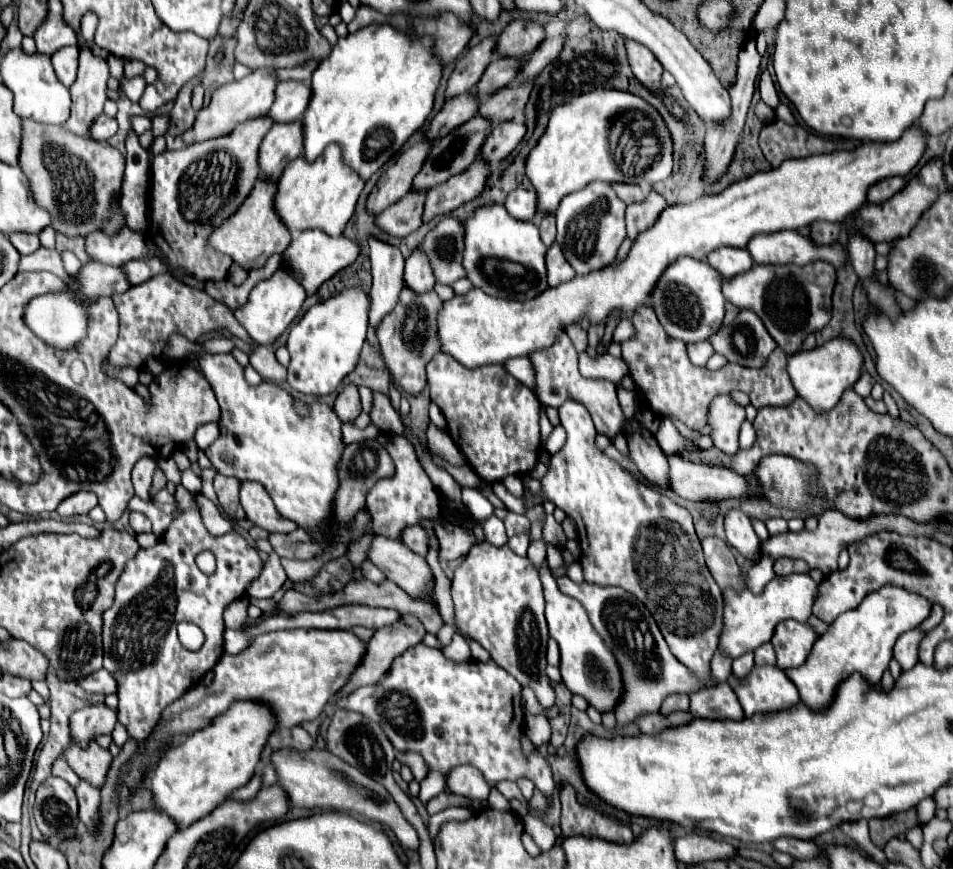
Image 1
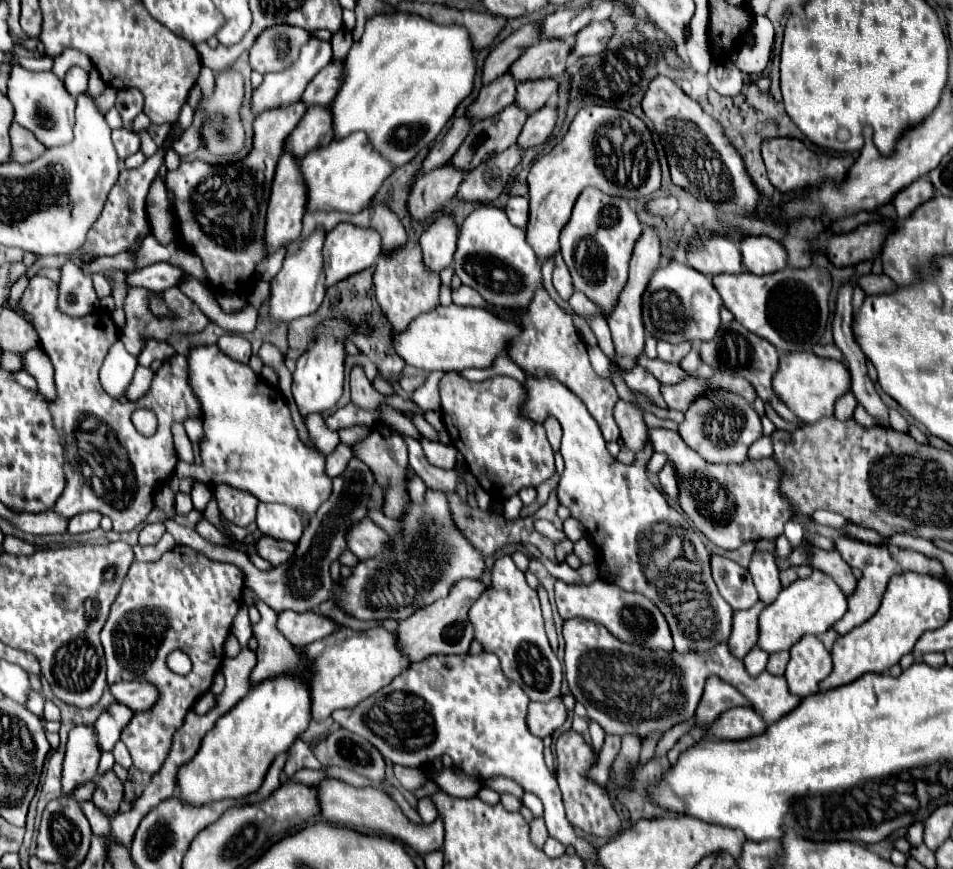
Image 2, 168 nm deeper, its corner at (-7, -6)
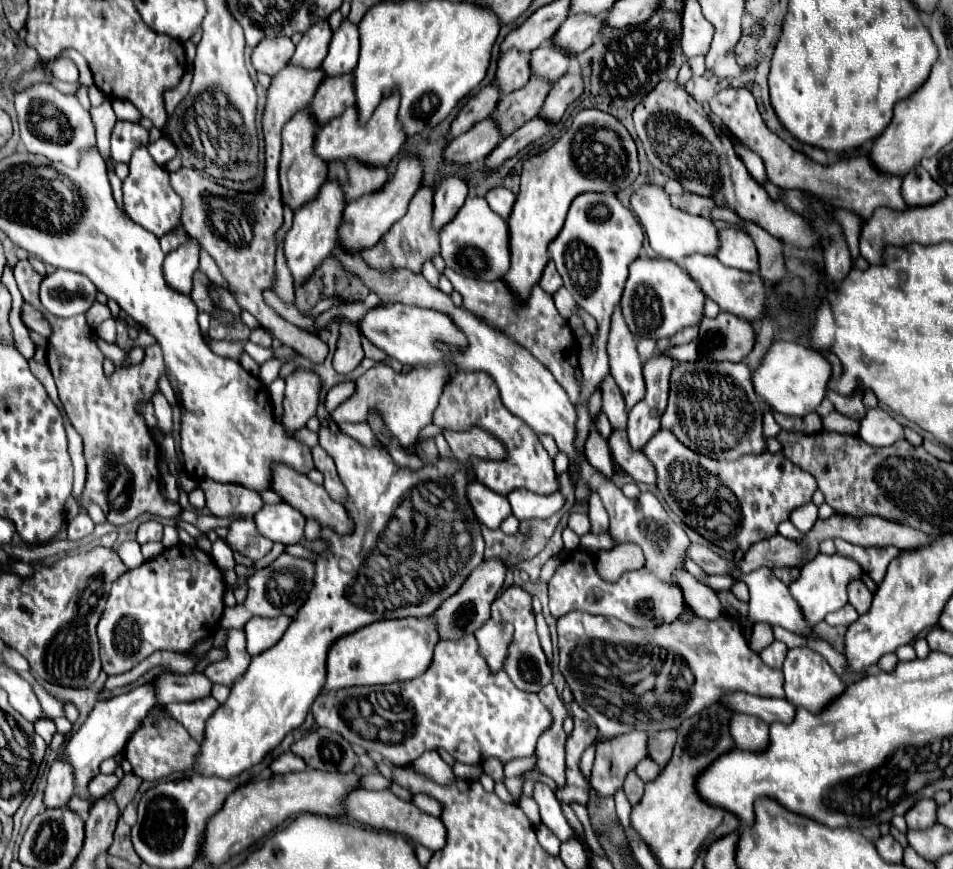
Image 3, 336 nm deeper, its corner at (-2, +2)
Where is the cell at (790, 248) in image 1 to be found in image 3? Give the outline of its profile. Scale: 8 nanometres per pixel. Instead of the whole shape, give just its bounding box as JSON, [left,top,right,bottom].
[716,226,758,272]

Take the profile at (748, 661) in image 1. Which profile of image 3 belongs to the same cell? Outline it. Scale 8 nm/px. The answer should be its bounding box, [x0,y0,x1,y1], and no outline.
[750,624,774,654]

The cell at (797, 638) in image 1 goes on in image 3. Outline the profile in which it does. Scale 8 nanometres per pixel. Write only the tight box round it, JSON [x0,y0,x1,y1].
[784,648,846,712]

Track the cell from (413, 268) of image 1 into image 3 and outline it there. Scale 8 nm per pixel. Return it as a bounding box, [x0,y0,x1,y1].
[434,176,468,230]

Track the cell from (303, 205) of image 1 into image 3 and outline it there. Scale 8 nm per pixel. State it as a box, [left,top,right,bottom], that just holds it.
[314,94,406,166]

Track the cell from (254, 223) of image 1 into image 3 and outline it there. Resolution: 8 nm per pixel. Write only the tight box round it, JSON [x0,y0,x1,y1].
[280,108,328,210]

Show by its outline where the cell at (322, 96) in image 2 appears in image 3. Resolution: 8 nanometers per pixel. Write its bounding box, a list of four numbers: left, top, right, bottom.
[320,18,360,76]

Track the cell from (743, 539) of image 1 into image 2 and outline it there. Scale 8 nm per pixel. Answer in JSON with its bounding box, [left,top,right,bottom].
[749,550,781,604]

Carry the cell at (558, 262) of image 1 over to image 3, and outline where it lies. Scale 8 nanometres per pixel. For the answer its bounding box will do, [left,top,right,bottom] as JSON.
[538,260,562,294]

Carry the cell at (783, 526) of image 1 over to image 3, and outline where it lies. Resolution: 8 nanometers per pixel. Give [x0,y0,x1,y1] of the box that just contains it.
[790,504,818,534]

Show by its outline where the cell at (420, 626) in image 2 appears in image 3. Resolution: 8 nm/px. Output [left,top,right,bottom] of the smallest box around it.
[436,558,506,638]

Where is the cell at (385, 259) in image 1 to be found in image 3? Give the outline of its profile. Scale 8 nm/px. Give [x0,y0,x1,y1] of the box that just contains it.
[328,162,388,202]

